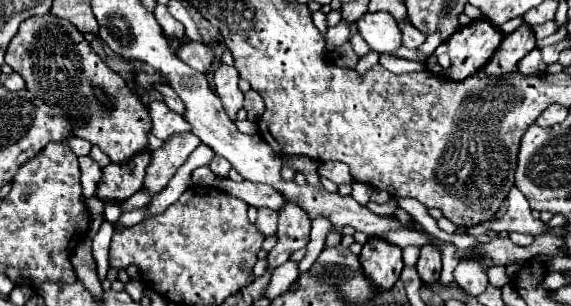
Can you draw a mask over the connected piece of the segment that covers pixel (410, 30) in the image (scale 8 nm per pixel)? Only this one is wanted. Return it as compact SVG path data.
M400 20L398 26L402 30L402 46L406 46L406 48L418 48L426 40L426 36L420 34L420 30L416 30L410 22Z

